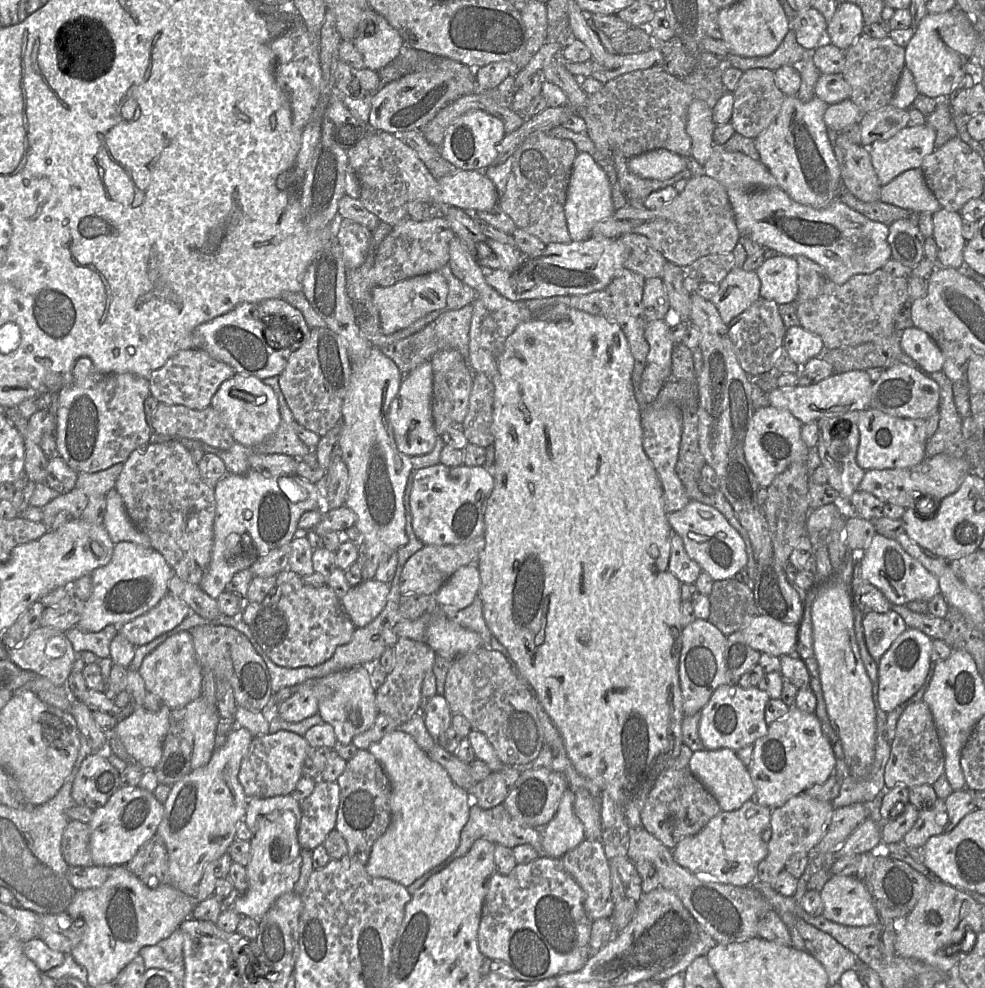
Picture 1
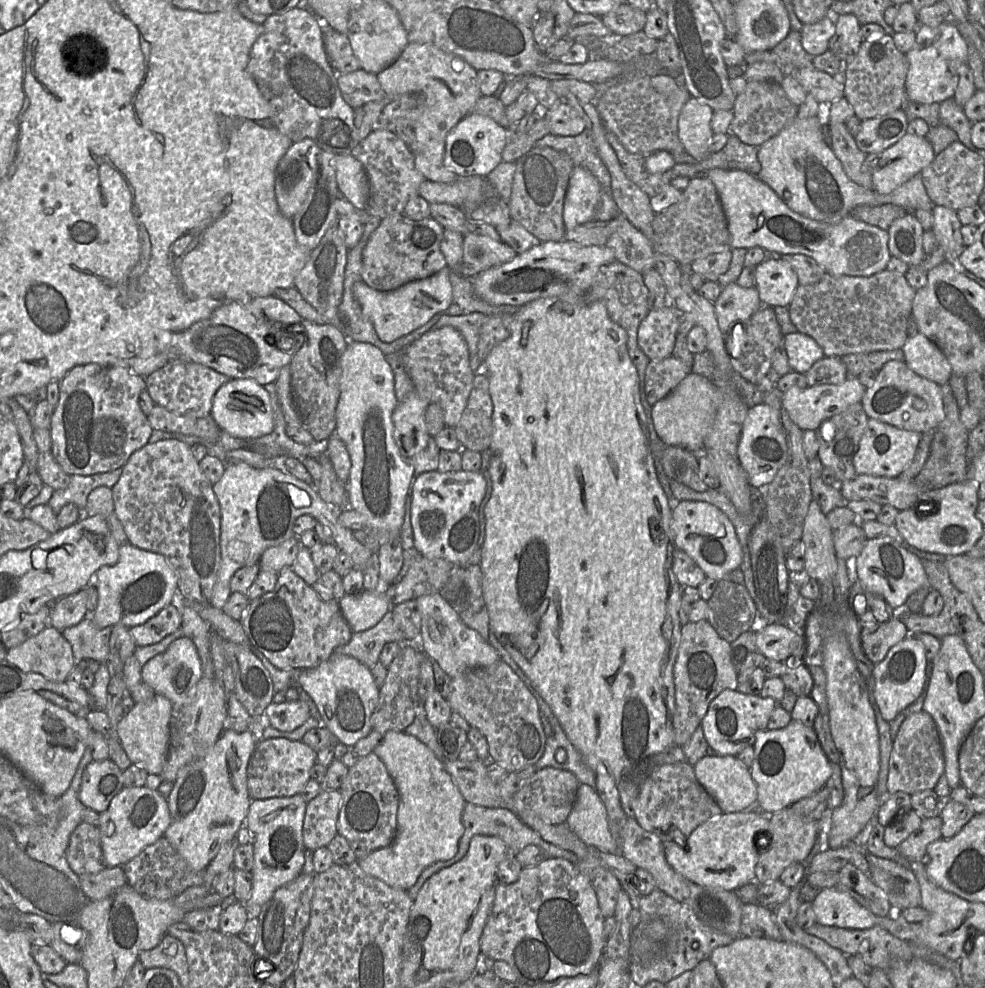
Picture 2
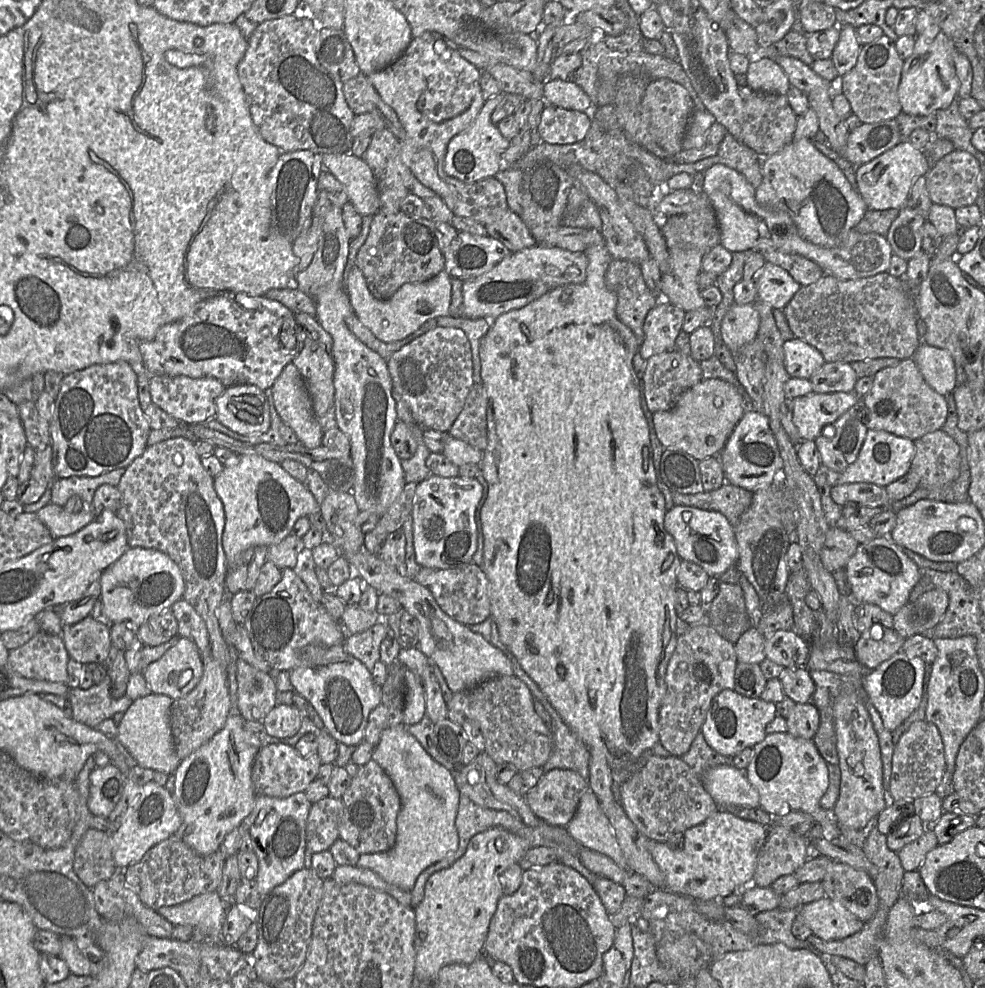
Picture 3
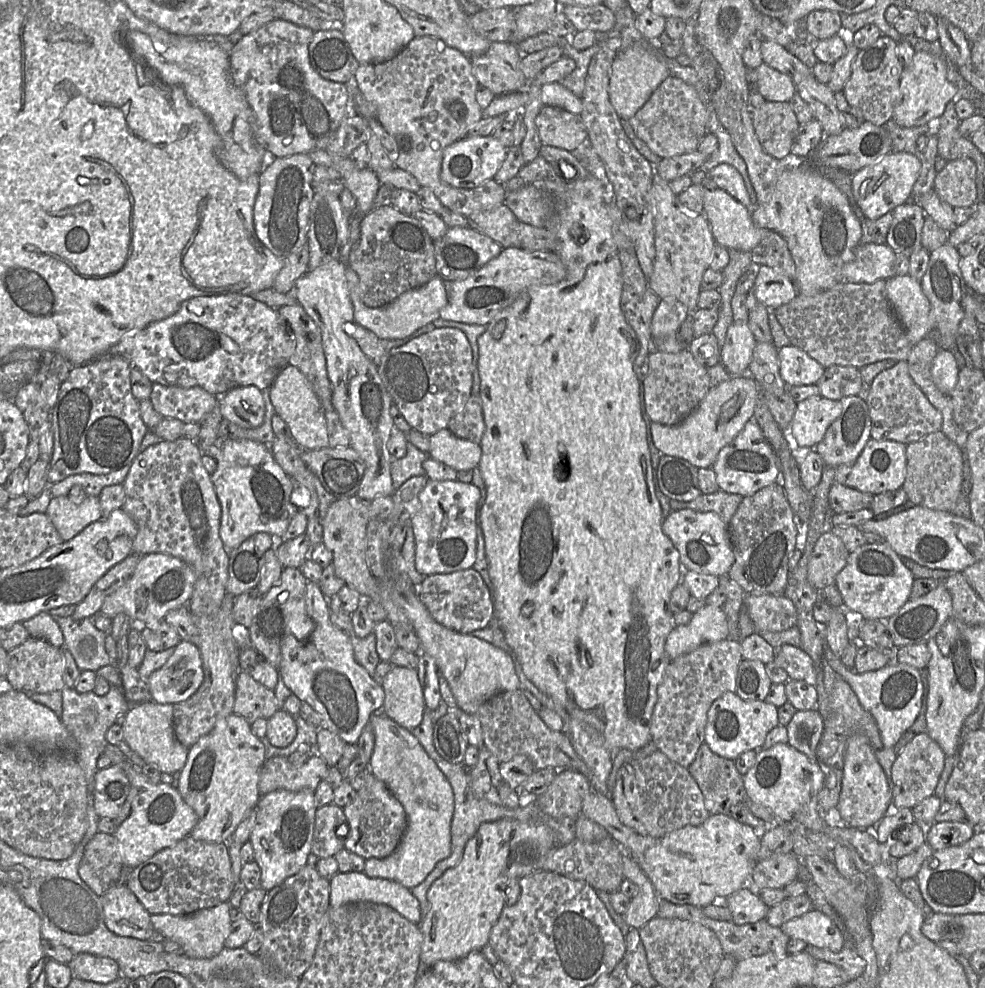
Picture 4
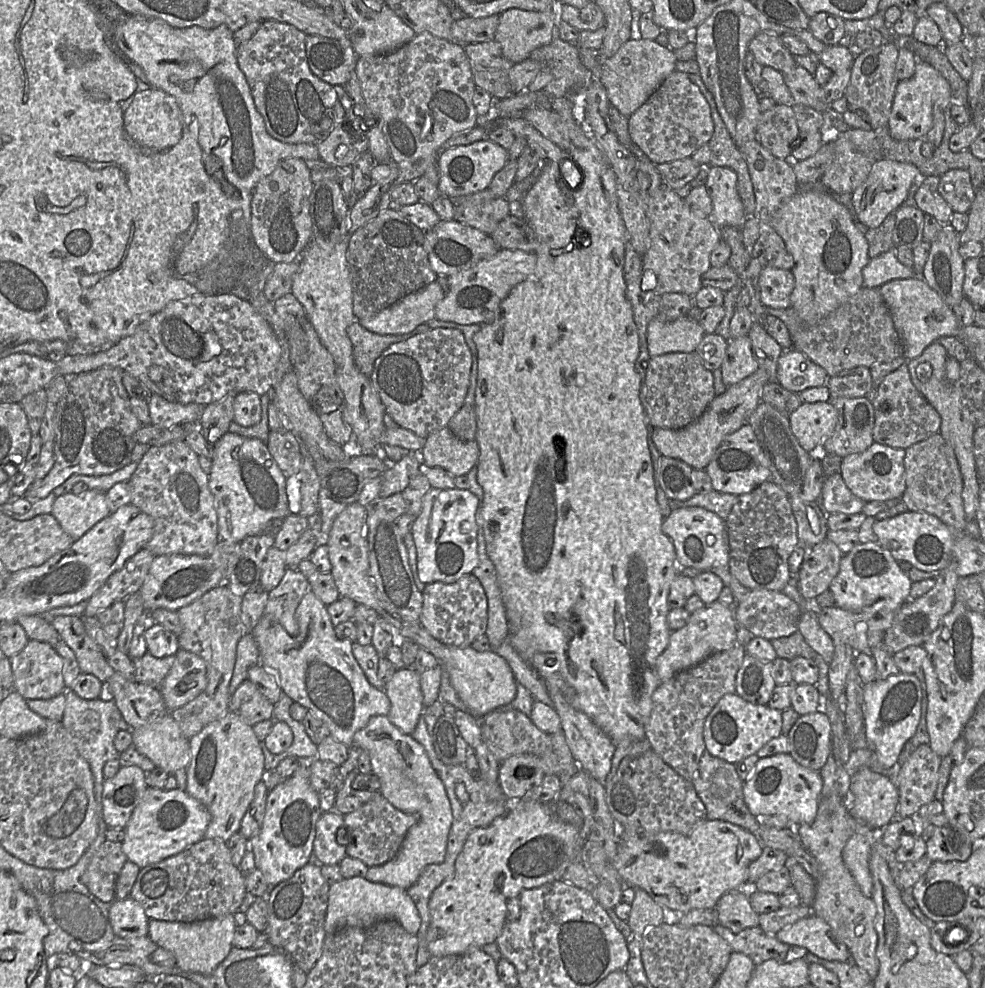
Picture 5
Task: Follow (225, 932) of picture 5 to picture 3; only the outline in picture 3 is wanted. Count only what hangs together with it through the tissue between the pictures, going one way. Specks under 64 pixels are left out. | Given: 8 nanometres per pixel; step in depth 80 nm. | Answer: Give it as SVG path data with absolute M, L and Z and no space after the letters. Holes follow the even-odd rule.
M216 891L207 892L173 906L156 910L174 926L190 925L198 928L210 940L219 941L228 903Z

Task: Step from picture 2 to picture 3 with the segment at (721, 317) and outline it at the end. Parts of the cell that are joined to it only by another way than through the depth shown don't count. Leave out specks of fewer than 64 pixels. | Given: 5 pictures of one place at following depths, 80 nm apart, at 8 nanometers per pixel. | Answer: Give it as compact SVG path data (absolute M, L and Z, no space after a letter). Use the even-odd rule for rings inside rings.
M733 304L724 316L720 330L723 343L733 354L751 343L759 330L759 314L754 304Z

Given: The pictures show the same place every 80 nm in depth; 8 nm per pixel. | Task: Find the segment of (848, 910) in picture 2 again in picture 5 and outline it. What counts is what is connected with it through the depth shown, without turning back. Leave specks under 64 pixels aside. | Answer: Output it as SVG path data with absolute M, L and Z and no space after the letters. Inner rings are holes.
M813 913L784 927L775 936L783 943L801 946L825 960L851 960L847 946L836 938L831 927L822 918Z

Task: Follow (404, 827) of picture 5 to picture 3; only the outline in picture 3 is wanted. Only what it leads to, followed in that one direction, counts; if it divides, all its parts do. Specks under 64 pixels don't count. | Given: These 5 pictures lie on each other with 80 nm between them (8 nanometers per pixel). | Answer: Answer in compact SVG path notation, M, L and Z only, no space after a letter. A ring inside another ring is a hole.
M372 759L359 767L342 796L342 816L339 820L339 838L351 845L360 855L385 852L396 841L397 815L400 798L391 779Z

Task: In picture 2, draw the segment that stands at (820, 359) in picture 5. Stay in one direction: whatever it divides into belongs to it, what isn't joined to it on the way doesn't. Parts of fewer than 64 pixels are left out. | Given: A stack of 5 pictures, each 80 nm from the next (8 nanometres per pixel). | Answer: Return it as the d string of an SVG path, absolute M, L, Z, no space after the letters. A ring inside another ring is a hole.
M883 270L869 277L825 274L817 283L801 286L788 306L790 320L797 331L810 336L822 348L824 356L841 358L847 354L869 353L902 349L907 338L907 324L912 317L912 303L916 291L908 284L905 275Z

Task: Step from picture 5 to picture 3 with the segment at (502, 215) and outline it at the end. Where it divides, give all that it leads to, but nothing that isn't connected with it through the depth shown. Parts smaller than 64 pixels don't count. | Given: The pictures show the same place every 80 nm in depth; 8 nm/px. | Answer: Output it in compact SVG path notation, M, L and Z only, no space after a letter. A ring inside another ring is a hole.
M510 209L499 220L484 225L487 234L502 242L511 252L537 245L526 224Z

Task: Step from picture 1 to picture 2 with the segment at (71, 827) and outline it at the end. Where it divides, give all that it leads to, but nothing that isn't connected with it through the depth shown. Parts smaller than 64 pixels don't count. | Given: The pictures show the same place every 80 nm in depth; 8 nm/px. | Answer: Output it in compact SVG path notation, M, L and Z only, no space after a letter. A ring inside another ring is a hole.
M81 822L74 829L66 849L66 859L78 876L96 874L107 867L97 826Z

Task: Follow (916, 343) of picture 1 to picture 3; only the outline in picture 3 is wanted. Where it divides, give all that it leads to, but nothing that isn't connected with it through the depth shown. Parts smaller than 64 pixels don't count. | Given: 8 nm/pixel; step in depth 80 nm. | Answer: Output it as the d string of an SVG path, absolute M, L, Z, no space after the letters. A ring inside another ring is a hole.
M921 341L912 359L925 382L936 392L944 396L955 390L955 362L948 351Z

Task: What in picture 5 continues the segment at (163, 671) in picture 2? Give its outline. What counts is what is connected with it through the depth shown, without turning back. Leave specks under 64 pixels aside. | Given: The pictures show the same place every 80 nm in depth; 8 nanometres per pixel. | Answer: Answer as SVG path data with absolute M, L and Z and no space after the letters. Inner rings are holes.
M179 649L159 691L169 711L196 698L207 686L205 661L192 652Z

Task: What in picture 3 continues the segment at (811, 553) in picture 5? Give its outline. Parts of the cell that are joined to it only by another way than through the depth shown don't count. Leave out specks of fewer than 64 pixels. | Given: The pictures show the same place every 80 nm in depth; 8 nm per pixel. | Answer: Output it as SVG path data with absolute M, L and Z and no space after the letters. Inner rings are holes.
M831 526L821 549L821 562L831 573L844 568L860 544L847 530Z

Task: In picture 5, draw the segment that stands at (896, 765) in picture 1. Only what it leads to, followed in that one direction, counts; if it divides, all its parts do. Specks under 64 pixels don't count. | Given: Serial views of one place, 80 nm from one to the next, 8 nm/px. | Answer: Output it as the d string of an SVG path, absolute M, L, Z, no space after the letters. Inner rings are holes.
M922 744L897 769L895 782L898 786L899 802L896 818L917 818L919 809L934 800L941 760L942 758L931 749L929 744Z

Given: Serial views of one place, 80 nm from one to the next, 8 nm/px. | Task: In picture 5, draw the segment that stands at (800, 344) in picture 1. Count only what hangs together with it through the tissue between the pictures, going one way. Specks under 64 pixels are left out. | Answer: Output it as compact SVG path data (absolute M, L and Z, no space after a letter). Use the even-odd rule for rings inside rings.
M794 349L784 350L777 366L777 383L795 394L824 386L829 378L823 368Z

